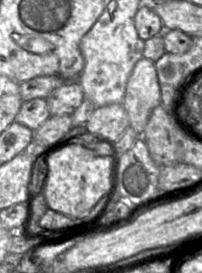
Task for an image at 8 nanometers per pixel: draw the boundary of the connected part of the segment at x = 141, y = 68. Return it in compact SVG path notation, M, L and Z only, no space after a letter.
M140 59L127 81L122 101L129 125L142 136L154 108L161 105L161 92L155 62Z

